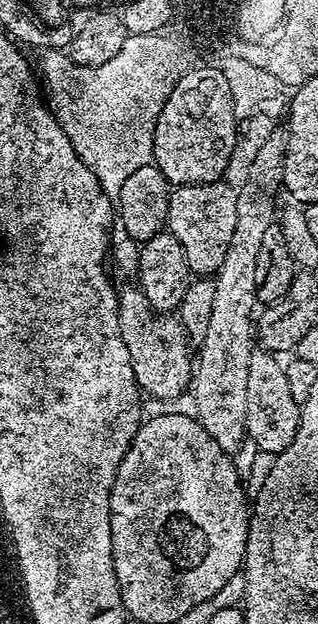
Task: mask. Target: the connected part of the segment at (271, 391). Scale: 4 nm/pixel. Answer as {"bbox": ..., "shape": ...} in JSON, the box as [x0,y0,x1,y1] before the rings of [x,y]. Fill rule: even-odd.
{"bbox":[246,350,302,453],"shape":[[[256,350],[248,366],[248,414],[246,435],[259,452],[280,453],[292,446],[296,430],[302,425],[302,410],[288,387],[286,364],[275,353]]]}

